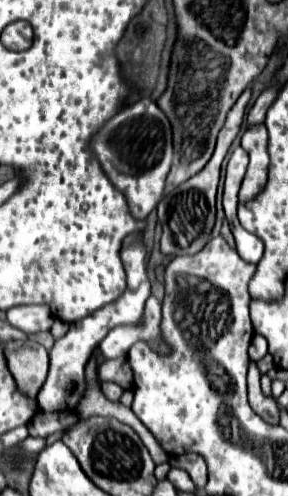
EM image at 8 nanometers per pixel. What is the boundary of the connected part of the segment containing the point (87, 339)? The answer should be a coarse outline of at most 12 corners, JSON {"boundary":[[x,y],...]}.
{"boundary":[[148,248],[122,250],[128,290],[70,324],[50,350],[42,412],[70,412],[84,368],[116,326],[140,326],[150,296]]}

